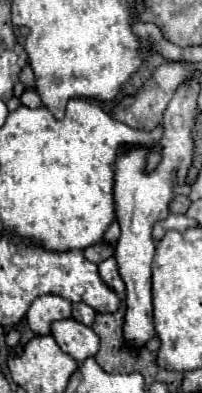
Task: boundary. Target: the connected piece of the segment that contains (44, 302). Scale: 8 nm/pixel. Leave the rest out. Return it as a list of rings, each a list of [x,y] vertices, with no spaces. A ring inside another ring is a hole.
[[[45,294],[33,300],[27,312],[27,324],[35,334],[49,334],[49,326],[55,320],[71,318],[71,302],[57,294]]]

